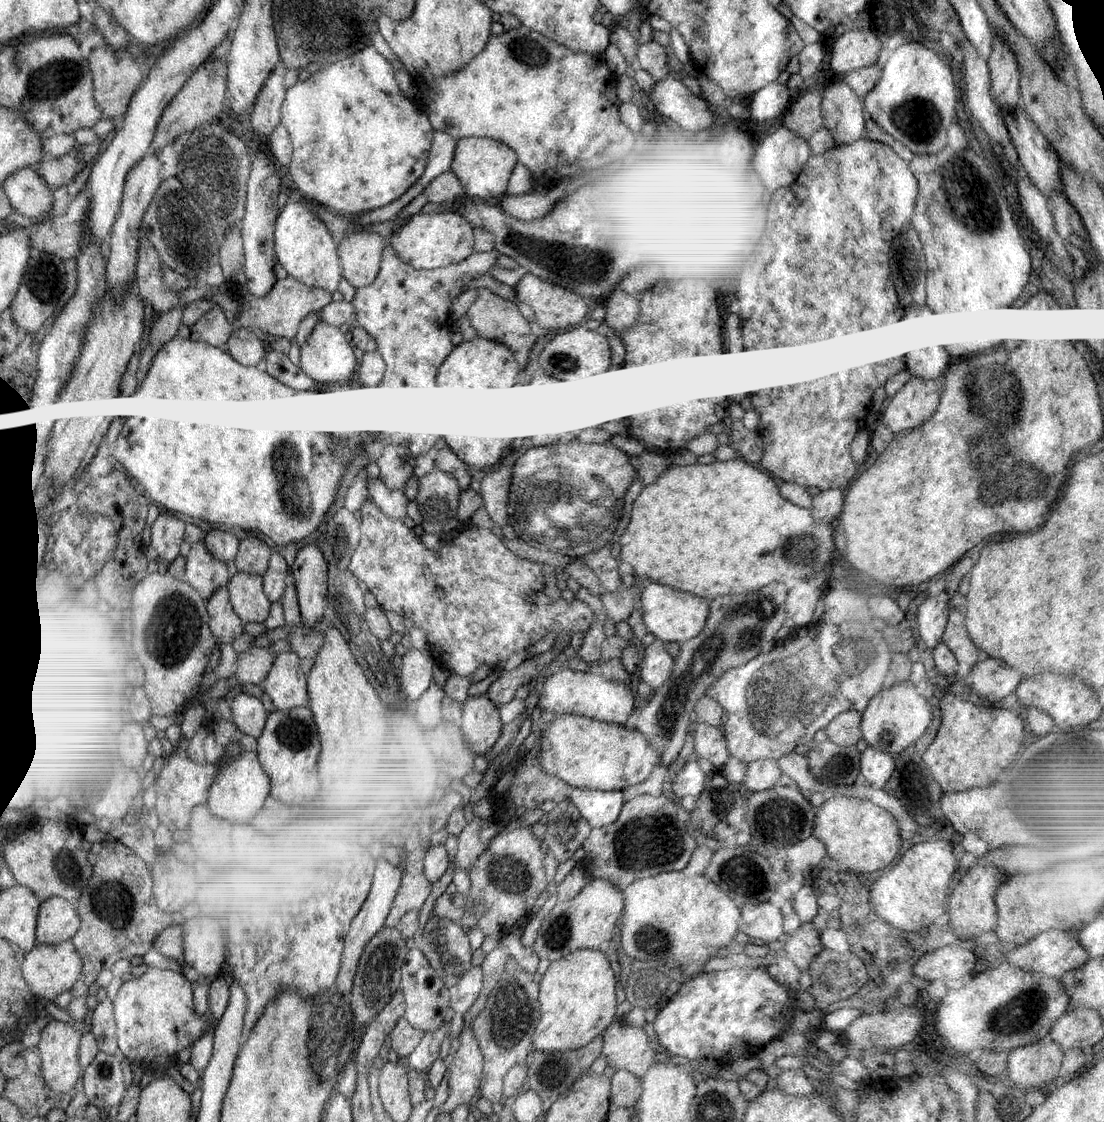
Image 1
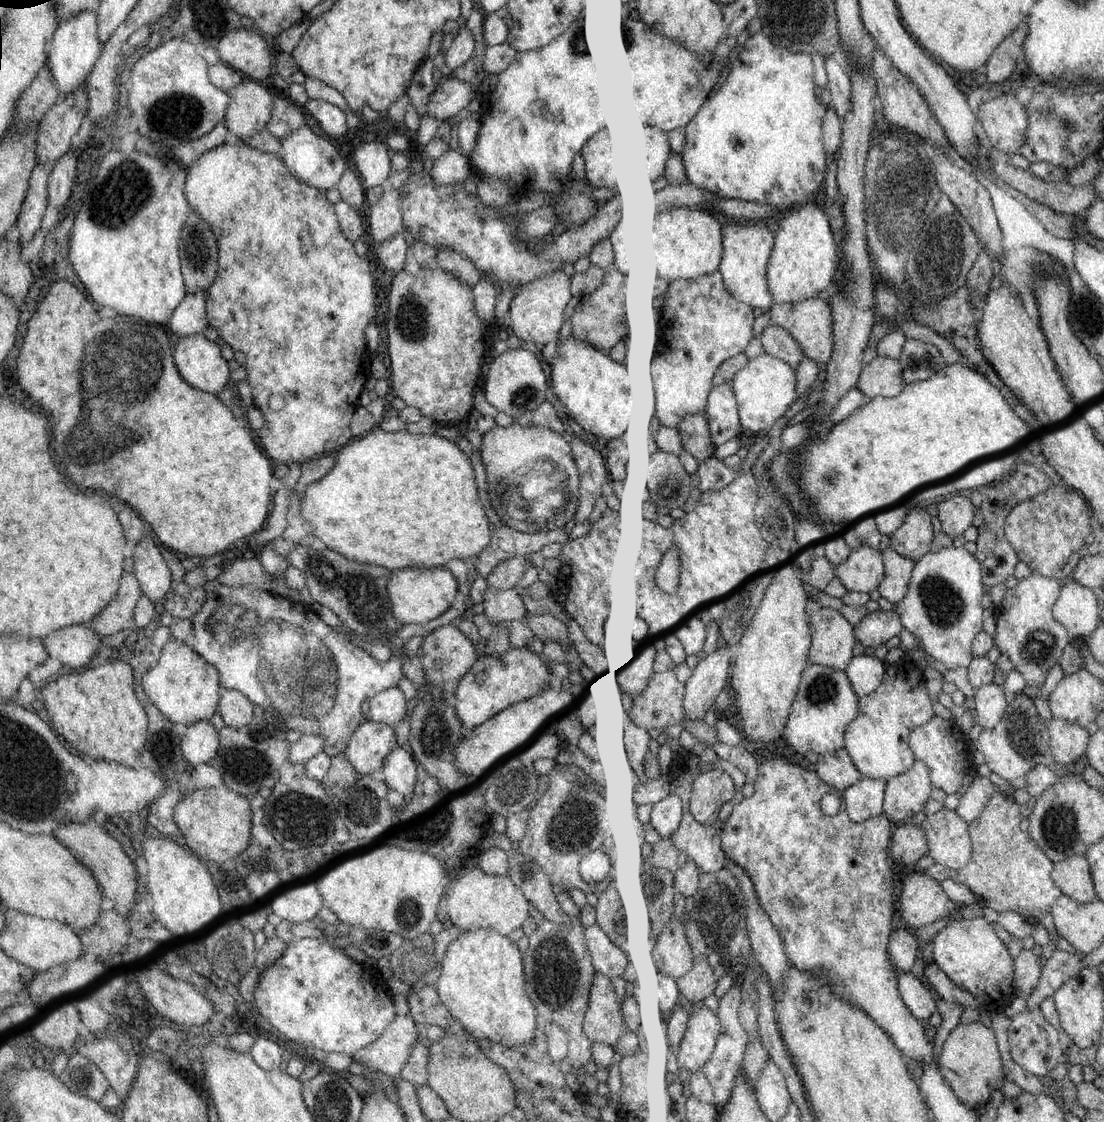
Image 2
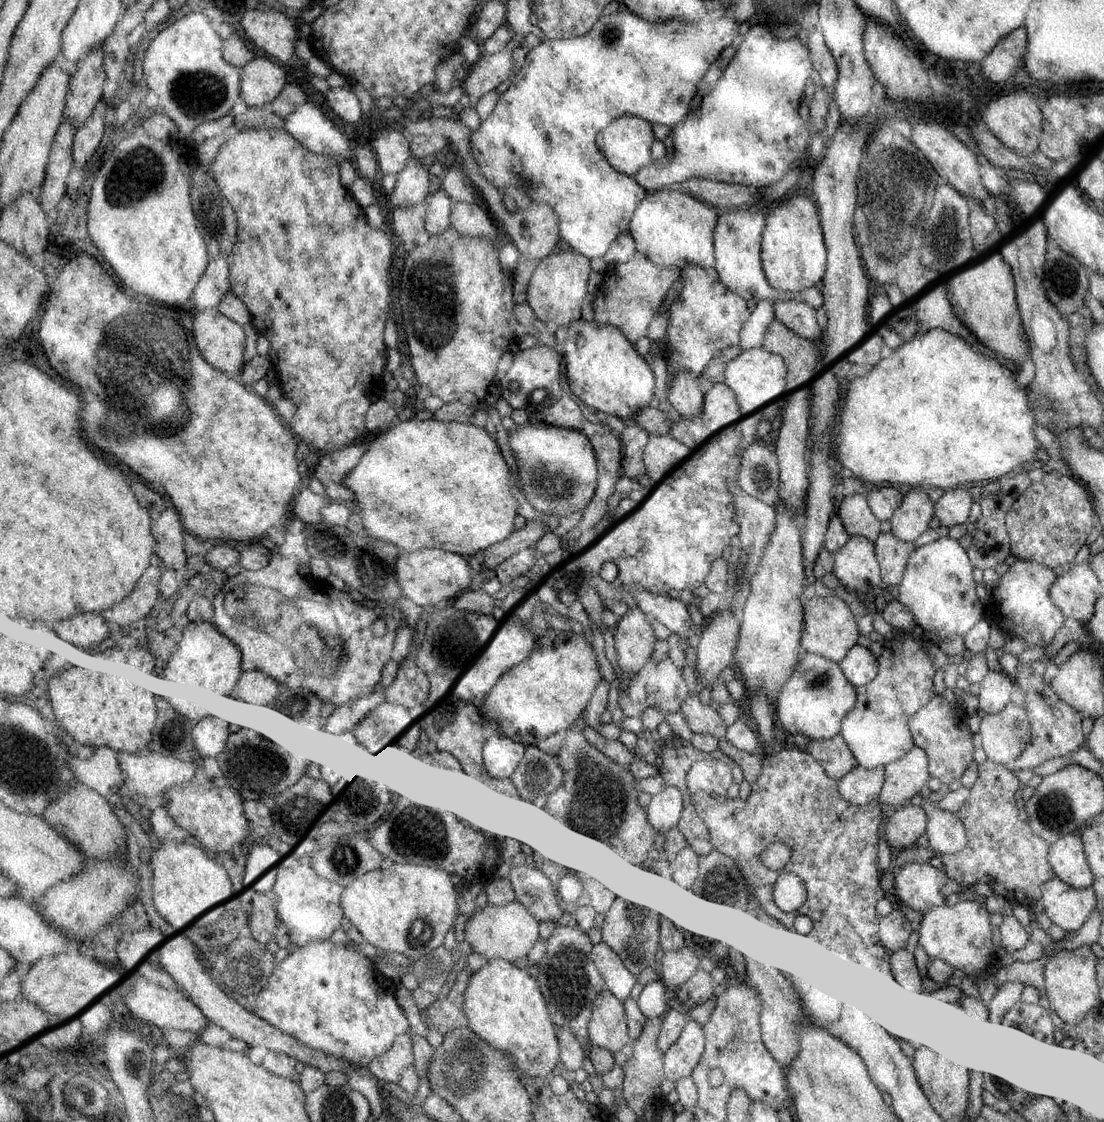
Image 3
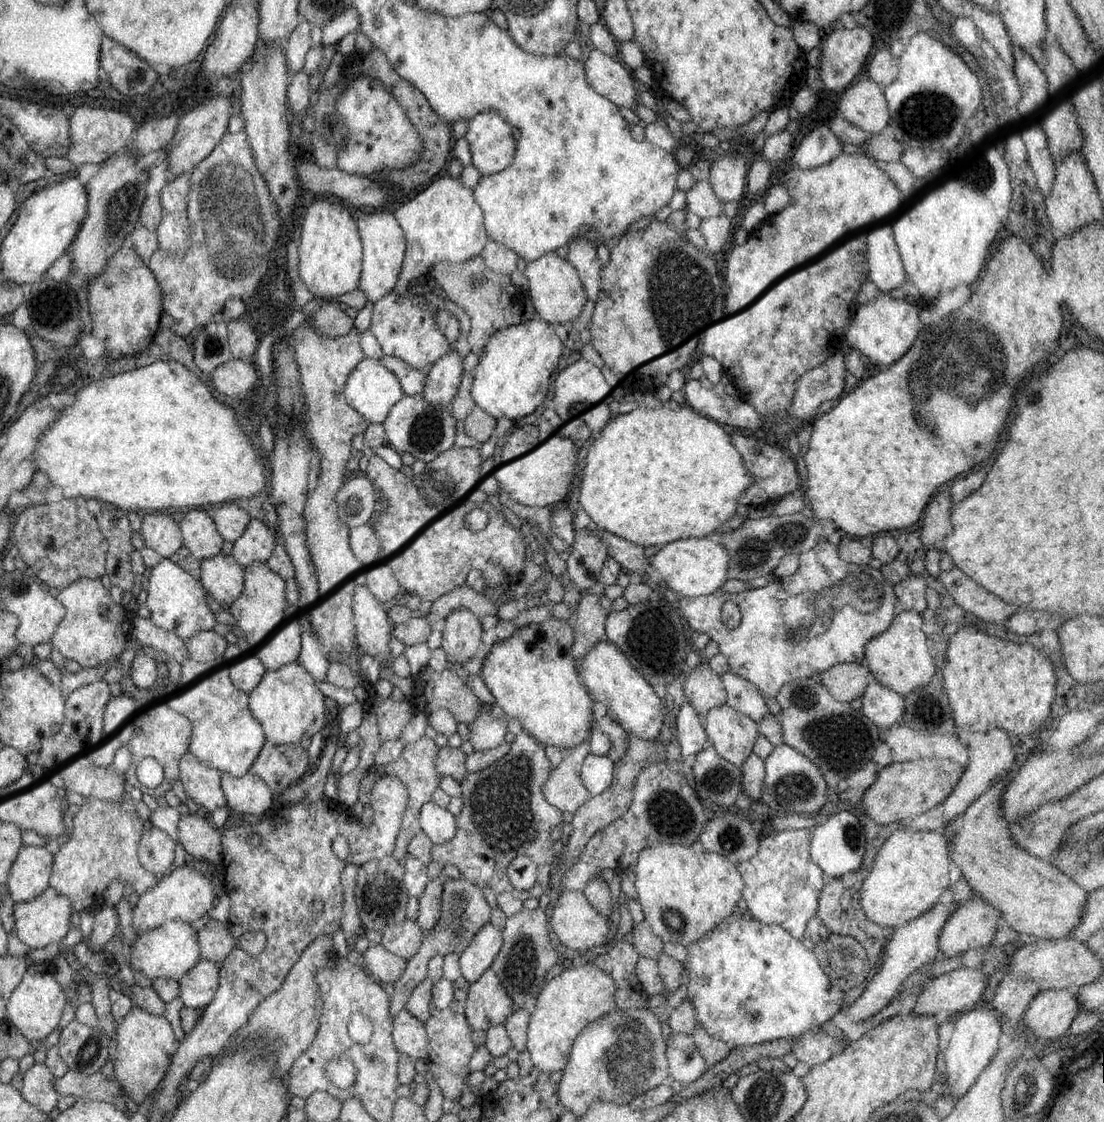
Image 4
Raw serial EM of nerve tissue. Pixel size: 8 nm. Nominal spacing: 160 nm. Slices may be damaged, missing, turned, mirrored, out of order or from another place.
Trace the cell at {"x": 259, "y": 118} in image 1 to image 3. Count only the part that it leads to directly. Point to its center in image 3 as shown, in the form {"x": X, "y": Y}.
{"x": 821, "y": 60}

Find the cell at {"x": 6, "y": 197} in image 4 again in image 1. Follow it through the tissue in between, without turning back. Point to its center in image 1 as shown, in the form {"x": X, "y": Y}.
{"x": 28, "y": 194}

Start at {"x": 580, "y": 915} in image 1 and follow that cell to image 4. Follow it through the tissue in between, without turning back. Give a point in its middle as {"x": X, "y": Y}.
{"x": 574, "y": 919}

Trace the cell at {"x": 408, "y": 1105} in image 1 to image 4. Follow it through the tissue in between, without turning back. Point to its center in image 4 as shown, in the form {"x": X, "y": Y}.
{"x": 410, "y": 1037}

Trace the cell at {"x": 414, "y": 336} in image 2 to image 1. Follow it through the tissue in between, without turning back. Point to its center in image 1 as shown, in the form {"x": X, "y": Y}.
{"x": 677, "y": 350}

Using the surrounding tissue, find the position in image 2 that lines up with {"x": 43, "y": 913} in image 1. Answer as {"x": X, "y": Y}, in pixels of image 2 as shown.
{"x": 1087, "y": 870}

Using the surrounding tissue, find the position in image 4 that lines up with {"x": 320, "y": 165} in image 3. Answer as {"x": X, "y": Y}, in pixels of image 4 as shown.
{"x": 801, "y": 193}

